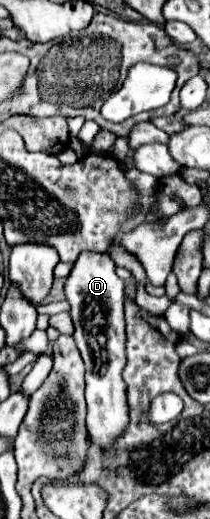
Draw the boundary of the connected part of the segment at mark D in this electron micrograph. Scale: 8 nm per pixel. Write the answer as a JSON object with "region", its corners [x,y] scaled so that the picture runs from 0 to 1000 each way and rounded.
{"region":[[[395,486],[357,516],[310,543],[310,570],[338,586],[338,609],[357,620],[357,659],[405,697],[405,771],[414,771],[414,825],[443,848],[481,859],[519,859],[595,829],[614,813],[595,775],[595,736],[576,717],[595,709],[595,543],[548,528],[548,509],[510,489]]]}

